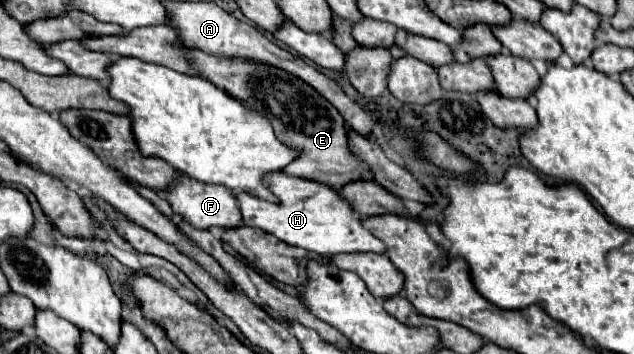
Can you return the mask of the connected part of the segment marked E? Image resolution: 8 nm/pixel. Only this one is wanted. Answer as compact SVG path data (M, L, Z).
M194 48L186 52L206 80L266 116L272 122L276 136L286 142L286 146L298 148L302 152L298 160L286 166L286 174L318 180L322 184L330 184L332 188L340 188L354 180L374 180L374 174L370 172L368 164L358 160L348 148L348 132L344 118L322 96L318 108L318 92L314 92L314 88L310 88L306 82L298 80L296 76L290 76L288 72L282 72L280 68L246 64L246 60L214 60L214 56L206 56L204 52L198 52Z

